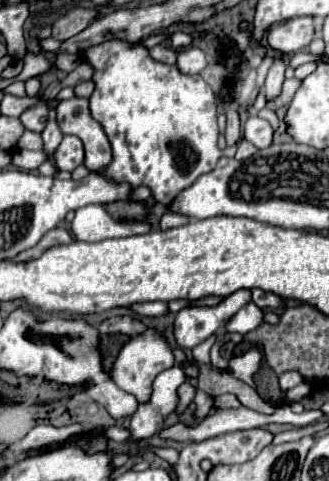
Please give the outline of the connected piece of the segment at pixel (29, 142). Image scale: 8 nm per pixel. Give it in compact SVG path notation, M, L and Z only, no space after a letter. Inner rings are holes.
M26 131L22 137L20 137L20 149L44 149L44 143L42 143L42 135L40 133L34 133L34 131Z

